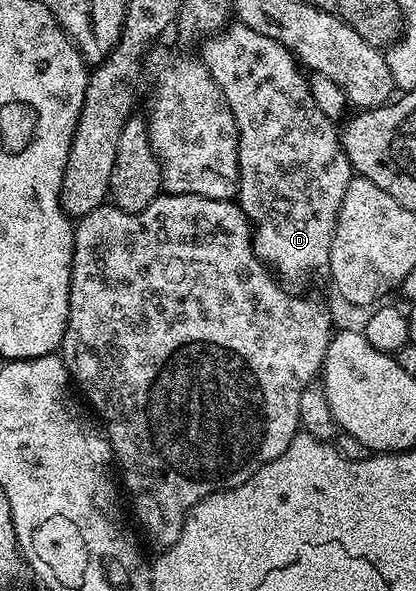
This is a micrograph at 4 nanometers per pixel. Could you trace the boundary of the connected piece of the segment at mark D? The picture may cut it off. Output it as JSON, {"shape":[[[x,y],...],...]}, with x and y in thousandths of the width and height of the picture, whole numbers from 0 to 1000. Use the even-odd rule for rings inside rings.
{"shape":[[[563,39],[488,76],[495,78],[481,102],[534,149],[572,217],[567,345],[603,377],[611,428],[671,475],[690,484],[716,482],[733,469],[793,453],[803,386],[817,364],[817,343],[827,343],[827,323],[837,323],[846,298],[841,271],[822,252],[815,213],[760,181],[728,112],[707,91],[663,73],[663,66],[644,66],[644,59],[606,52],[606,46]]]}

